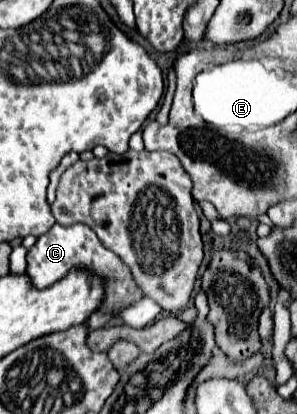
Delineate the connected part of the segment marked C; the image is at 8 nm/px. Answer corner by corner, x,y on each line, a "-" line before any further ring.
55,224
49,232
37,238
35,246
27,252
27,270
29,280
35,288
51,286
53,282
65,278
69,270
89,270
89,274
97,274
99,278
105,278
105,298
101,302
99,312
117,316
121,310
129,308
133,302
143,298
143,292
135,286
135,278
127,264
121,262
119,256
115,256
111,250
107,250
97,234
87,224
73,224
73,226
61,226

